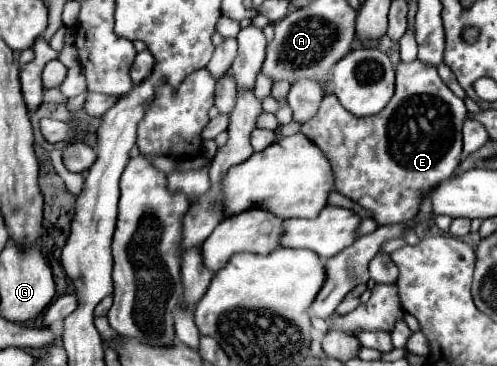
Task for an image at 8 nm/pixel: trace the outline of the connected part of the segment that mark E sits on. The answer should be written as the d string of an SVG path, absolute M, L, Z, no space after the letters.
M419 60L415 62L399 62L397 66L397 88L395 88L395 94L393 98L389 100L389 104L375 116L363 116L363 118L357 118L357 116L351 116L341 104L339 100L335 98L335 94L327 94L317 110L317 114L307 120L303 126L301 126L301 132L313 142L319 146L319 150L323 150L323 154L327 156L327 160L331 162L333 166L333 176L335 176L335 190L347 198L351 198L353 202L357 202L359 206L363 206L365 210L369 210L373 214L373 220L379 224L379 226L385 226L385 224L391 224L391 222L407 222L411 218L415 218L415 214L419 212L419 202L421 202L421 196L425 194L425 190L431 190L435 184L439 184L441 180L447 180L449 176L455 174L457 166L461 164L461 146L463 146L463 140L461 140L461 126L467 118L467 108L465 108L465 102L461 98L457 98L445 84L443 80L439 78L437 70L433 66L427 66Z

